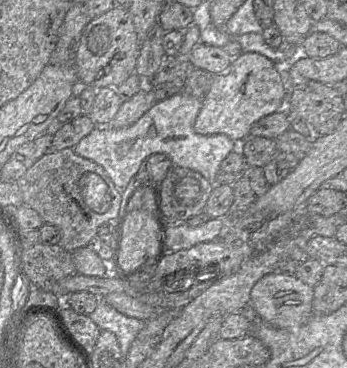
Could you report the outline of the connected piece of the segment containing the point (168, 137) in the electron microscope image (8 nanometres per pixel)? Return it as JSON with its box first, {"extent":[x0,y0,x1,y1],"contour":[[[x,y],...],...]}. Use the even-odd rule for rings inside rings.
{"extent":[73,91,239,194],"contour":[[[184,91],[180,92],[172,97],[156,102],[151,109],[129,127],[117,129],[110,126],[96,126],[90,134],[82,138],[73,147],[73,150],[77,155],[100,165],[121,194],[129,182],[135,180],[135,175],[144,161],[154,153],[163,153],[170,158],[172,166],[194,170],[208,181],[215,183],[215,178],[220,172],[221,162],[229,153],[238,148],[239,143],[230,139],[225,134],[202,135],[197,133],[194,129],[194,123],[201,107],[201,98]]]}

